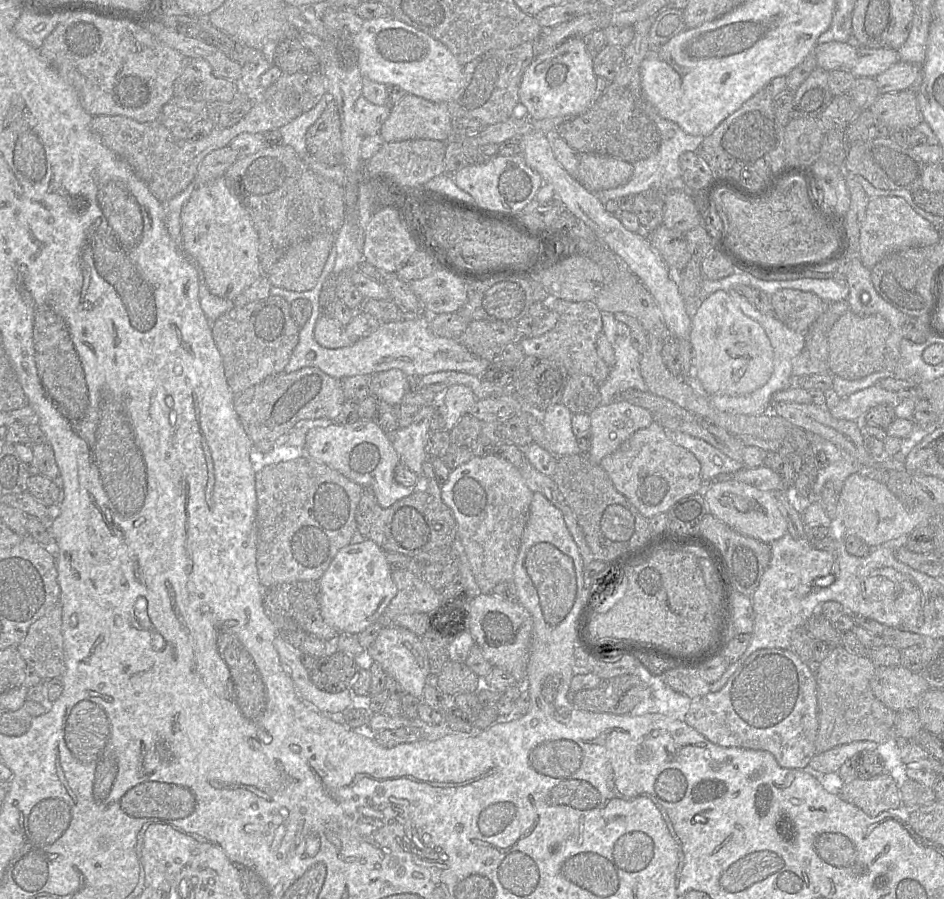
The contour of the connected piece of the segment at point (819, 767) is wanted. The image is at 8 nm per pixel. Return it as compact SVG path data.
M856 741L836 746L811 759L809 767L821 773L838 773L843 763L863 751L875 751L879 744L872 741Z

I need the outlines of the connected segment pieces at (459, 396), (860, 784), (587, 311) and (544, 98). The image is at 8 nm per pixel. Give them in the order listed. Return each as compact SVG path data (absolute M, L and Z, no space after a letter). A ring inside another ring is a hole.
M453 385L445 390L438 400L438 412L444 421L444 429L450 431L476 400L472 390L464 385Z
M889 773L869 779L853 778L844 781L838 796L870 817L901 806L898 781Z
M559 299L549 301L549 310L558 314L555 327L547 333L535 337L519 337L518 344L526 356L548 358L561 363L568 375L583 374L590 376L596 384L603 383L610 373L610 367L599 357L596 343L602 332L602 315L592 300L570 302Z
M581 38L569 39L559 46L537 54L523 73L518 90L519 112L531 119L573 118L594 104L596 78L593 57Z

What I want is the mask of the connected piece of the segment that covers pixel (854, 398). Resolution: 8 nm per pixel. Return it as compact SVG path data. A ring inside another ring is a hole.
M874 385L842 398L830 409L830 413L837 419L861 422L864 414L879 404L896 406L900 398L893 392L887 391L879 385Z

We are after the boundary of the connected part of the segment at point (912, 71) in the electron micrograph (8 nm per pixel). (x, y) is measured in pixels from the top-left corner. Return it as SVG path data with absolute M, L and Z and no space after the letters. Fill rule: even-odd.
M898 61L875 77L880 94L906 89L919 90L922 66Z

